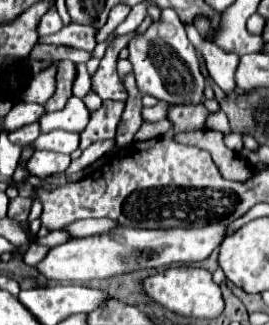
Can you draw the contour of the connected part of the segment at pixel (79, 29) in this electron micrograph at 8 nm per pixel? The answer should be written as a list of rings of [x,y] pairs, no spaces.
[[[69,23],[57,35],[39,37],[39,43],[69,45],[69,47],[79,47],[79,49],[85,49],[85,51],[93,51],[95,49],[95,33],[97,33],[97,29],[91,27],[91,25]]]

